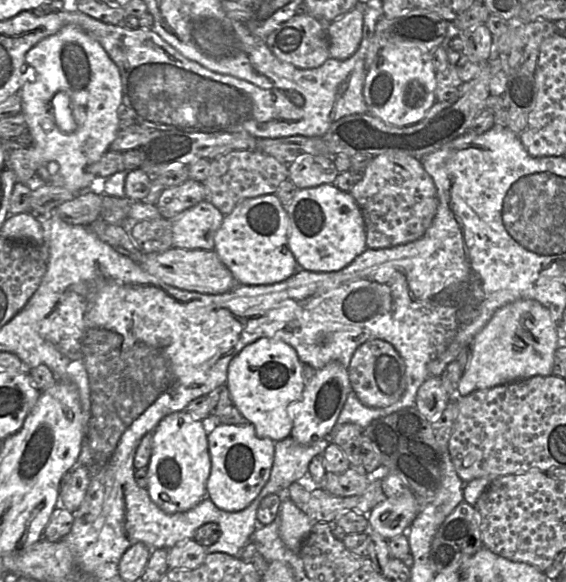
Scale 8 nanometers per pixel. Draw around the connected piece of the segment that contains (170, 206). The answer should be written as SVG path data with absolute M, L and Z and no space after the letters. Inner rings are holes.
M187 179L179 185L166 187L156 207L162 218L171 220L203 200L205 200L205 189L202 182Z

